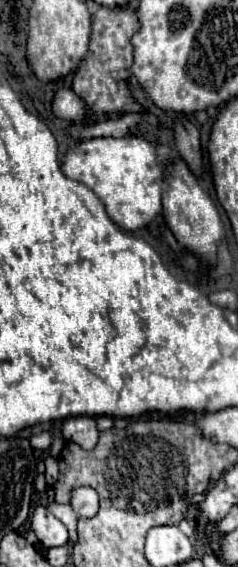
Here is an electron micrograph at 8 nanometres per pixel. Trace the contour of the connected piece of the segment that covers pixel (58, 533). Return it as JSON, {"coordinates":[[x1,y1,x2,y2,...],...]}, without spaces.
{"coordinates":[[39,506,35,510,33,520,31,520,31,528,45,548,63,546,69,542,69,532,67,532,65,524,59,518,55,518,45,506]]}

